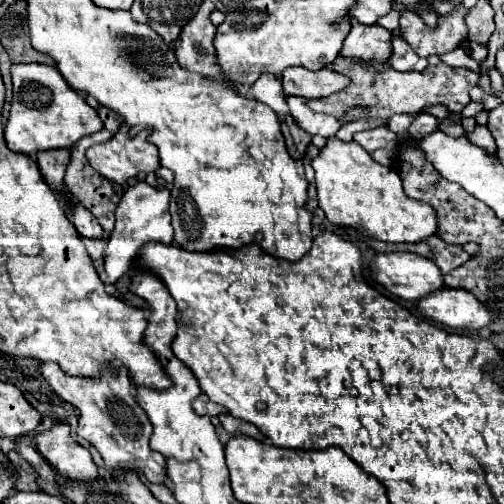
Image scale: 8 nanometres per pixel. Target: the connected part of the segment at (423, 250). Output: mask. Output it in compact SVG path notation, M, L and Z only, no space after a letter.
M434 235L432 239L424 239L420 243L414 243L414 245L410 245L410 249L412 249L412 253L434 261L444 275L466 261L466 253L462 247L448 245L438 235Z

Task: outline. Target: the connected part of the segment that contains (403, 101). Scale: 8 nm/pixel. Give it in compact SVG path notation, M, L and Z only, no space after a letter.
M336 57L328 67L334 69L336 73L350 77L350 85L340 93L308 101L306 105L312 107L312 111L316 113L334 115L336 119L340 119L340 123L350 123L350 119L346 117L350 107L368 107L370 117L384 117L384 119L390 119L396 113L418 115L424 107L436 103L444 103L450 113L460 113L470 103L470 89L478 83L480 77L470 69L458 69L446 63L438 63L434 67L430 65L426 71L420 73L418 71L400 73L392 67L364 67L362 63L356 63L352 59Z

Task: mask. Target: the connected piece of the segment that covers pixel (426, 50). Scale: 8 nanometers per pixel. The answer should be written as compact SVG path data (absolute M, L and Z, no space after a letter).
M460 5L450 15L440 17L440 27L436 31L428 31L416 15L406 11L400 17L400 35L420 57L442 55L460 47L468 39L468 29L464 23L466 13L468 9Z

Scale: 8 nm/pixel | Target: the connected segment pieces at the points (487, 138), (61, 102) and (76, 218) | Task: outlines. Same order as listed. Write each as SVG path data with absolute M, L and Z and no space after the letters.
M476 125L474 131L468 133L468 139L470 139L470 143L474 143L476 147L482 147L488 155L496 155L496 143L494 143L488 127Z
M12 65L14 99L6 123L6 143L14 153L34 157L38 151L72 149L78 139L92 135L104 127L96 109L92 109L80 93L76 93L60 75L58 69L48 65Z
M78 203L72 205L72 221L74 221L76 231L82 237L88 237L88 239L104 239L106 237L102 227L96 223L96 219L92 219L92 215L88 215L88 211L84 211L84 207L78 207Z

